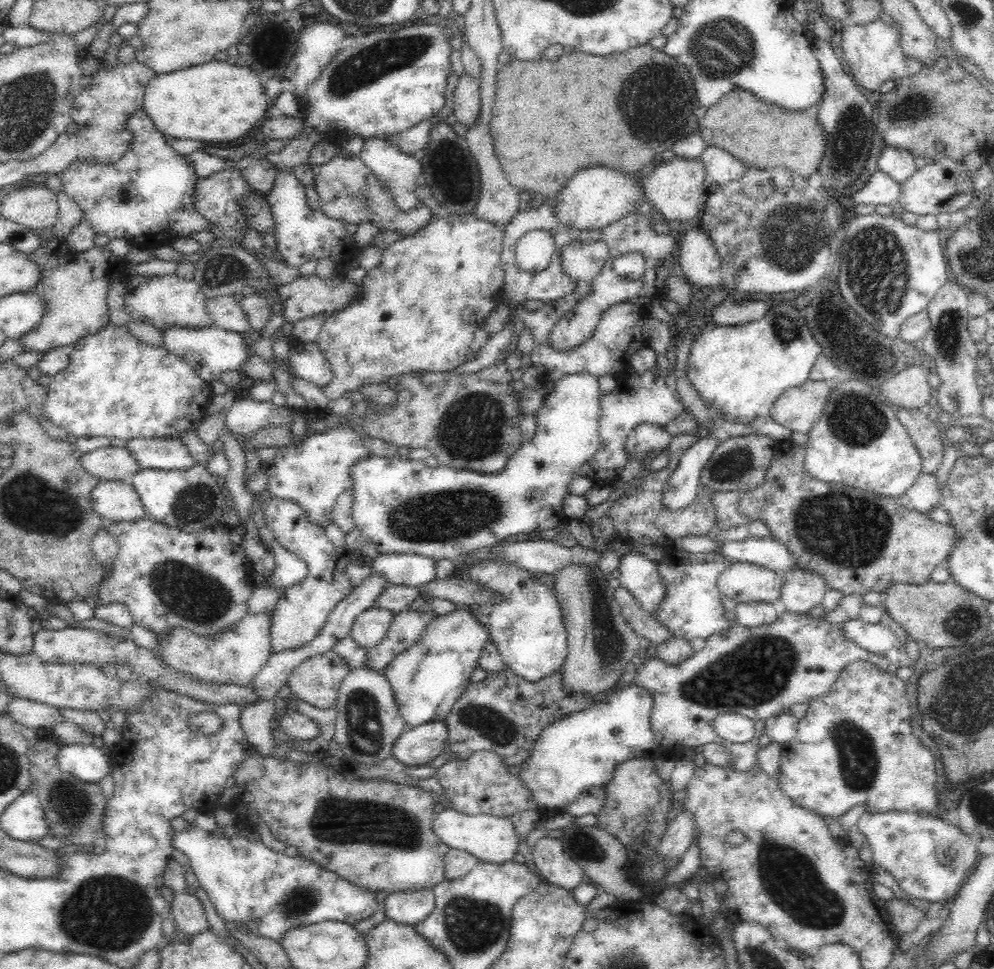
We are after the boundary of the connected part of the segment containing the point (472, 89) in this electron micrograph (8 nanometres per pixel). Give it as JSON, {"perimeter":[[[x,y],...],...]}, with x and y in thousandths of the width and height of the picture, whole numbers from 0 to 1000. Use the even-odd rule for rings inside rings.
{"perimeter":[[[469,74],[461,80],[456,94],[456,118],[462,127],[475,131],[483,117],[482,85]]]}

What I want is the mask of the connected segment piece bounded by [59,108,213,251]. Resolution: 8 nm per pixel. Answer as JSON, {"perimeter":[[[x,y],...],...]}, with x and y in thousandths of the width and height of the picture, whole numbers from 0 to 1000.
{"perimeter":[[[144,111],[129,122],[127,133],[132,137],[131,151],[117,167],[93,167],[90,163],[74,163],[74,167],[70,167],[70,171],[66,171],[59,180],[63,197],[78,211],[97,241],[107,241],[112,247],[125,246],[135,255],[156,259],[167,256],[170,249],[179,243],[211,237],[214,231],[195,214],[195,200],[201,184],[192,166],[175,157],[170,143],[157,134]]]}

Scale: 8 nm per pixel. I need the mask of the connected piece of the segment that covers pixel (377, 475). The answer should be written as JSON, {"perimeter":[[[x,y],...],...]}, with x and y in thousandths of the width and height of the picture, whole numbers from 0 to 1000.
{"perimeter":[[[592,385],[572,386],[558,392],[553,398],[553,402],[549,402],[545,417],[541,419],[541,425],[538,427],[539,443],[537,450],[533,453],[527,453],[525,458],[519,463],[519,466],[513,472],[510,480],[500,488],[489,489],[477,487],[474,485],[461,485],[454,481],[441,480],[438,483],[429,481],[428,476],[416,476],[410,471],[396,470],[393,472],[381,472],[380,470],[372,469],[360,477],[356,477],[352,481],[352,492],[354,492],[355,505],[355,536],[358,540],[358,545],[368,554],[368,559],[379,562],[382,571],[413,571],[433,576],[437,579],[446,577],[459,577],[487,566],[493,566],[500,562],[502,558],[517,553],[523,550],[535,550],[536,548],[551,548],[562,543],[563,540],[570,538],[570,533],[567,530],[566,518],[567,515],[575,510],[572,507],[572,501],[577,494],[580,487],[601,467],[605,452],[603,451],[603,431],[605,426],[604,419],[603,392]]]}

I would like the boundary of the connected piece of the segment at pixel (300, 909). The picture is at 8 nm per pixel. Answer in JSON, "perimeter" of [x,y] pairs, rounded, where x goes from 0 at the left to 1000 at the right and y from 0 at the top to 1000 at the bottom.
{"perimeter":[[[191,846],[187,854],[173,861],[171,872],[173,876],[189,883],[192,899],[198,904],[200,914],[208,921],[223,949],[242,954],[254,960],[256,964],[267,966],[281,973],[288,960],[296,956],[318,954],[324,950],[349,951],[354,955],[365,947],[377,945],[381,933],[384,932],[384,930],[378,930],[378,922],[362,917],[360,913],[340,905],[338,901],[330,897],[320,895],[302,881],[299,884],[290,884],[286,879],[275,879],[262,867],[256,866],[256,862],[211,861]]]}

